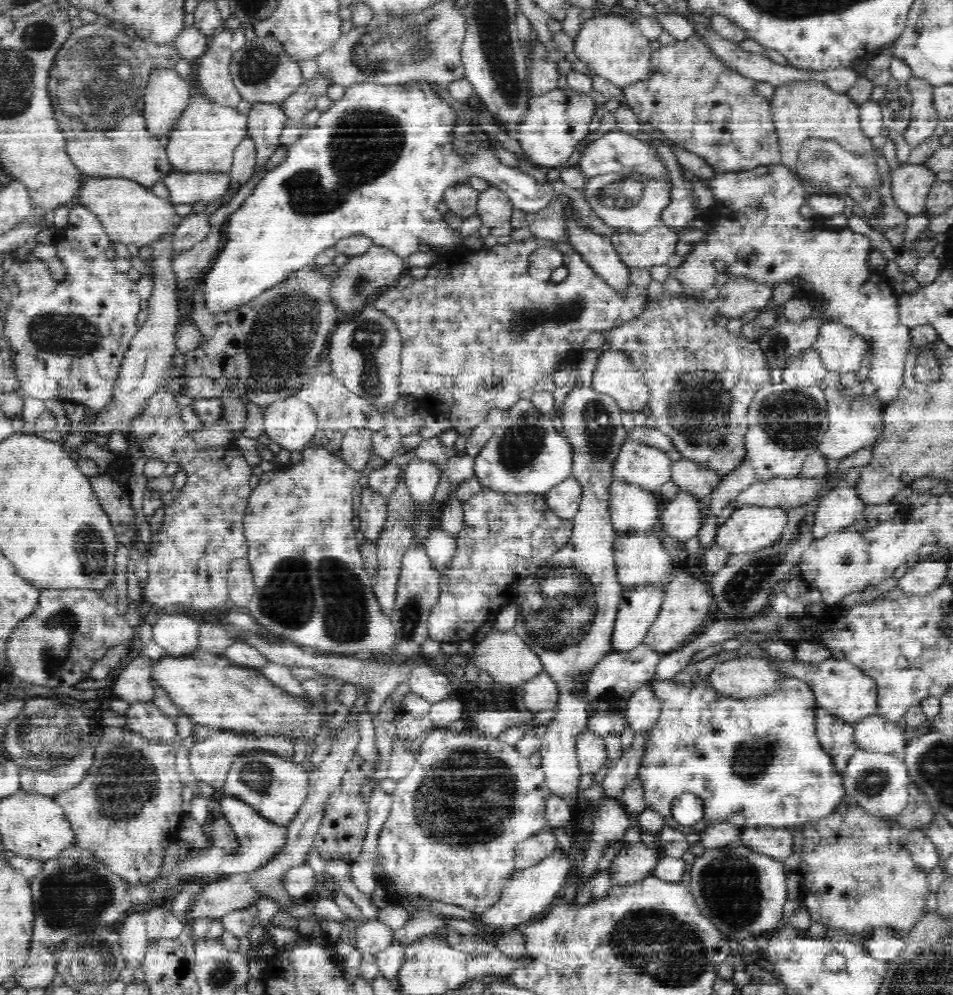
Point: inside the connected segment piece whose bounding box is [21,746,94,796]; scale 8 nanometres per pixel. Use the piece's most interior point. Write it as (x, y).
(52, 782)

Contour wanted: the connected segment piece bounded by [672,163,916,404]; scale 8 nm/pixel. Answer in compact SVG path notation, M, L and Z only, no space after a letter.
M782 163L773 164L772 166L756 166L756 168L752 168L752 170L736 170L727 173L718 172L718 175L709 180L709 186L715 196L715 200L720 202L726 210L730 210L730 214L713 222L714 225L707 231L707 239L697 243L692 252L685 257L684 263L673 270L672 273L682 284L685 284L686 286L699 287L700 290L706 290L709 287L714 286L720 287L724 284L724 282L726 282L726 280L728 280L728 276L736 276L736 274L744 274L750 278L759 279L760 282L766 282L772 287L780 282L790 282L790 280L796 276L809 281L812 288L807 296L812 300L816 300L815 295L821 294L822 301L826 301L826 303L828 303L828 316L826 316L826 321L840 320L840 322L844 322L845 324L848 324L848 326L854 328L854 330L860 332L860 335L862 335L865 340L871 340L873 342L868 377L870 384L873 384L876 388L876 394L878 394L879 397L887 404L892 400L892 398L896 398L900 387L902 387L906 353L908 353L912 348L912 338L910 333L916 326L912 326L912 328L910 328L910 326L904 326L904 324L902 324L899 320L900 297L897 297L896 293L893 292L892 285L888 285L889 283L885 275L883 273L879 274L867 263L868 255L874 250L874 248L870 245L870 239L868 239L868 236L861 234L860 232L853 232L852 226L848 225L840 226L838 228L820 229L820 226L813 226L812 221L804 219L804 217L799 214L799 208L806 204L804 201L804 187L802 187L802 184L803 181L797 176L797 174L793 173L792 169L789 169Z

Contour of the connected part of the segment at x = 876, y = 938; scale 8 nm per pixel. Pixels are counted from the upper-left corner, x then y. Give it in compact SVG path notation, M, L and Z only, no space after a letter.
M884 926L876 928L871 935L863 936L864 949L870 957L881 961L892 961L904 950L904 939Z

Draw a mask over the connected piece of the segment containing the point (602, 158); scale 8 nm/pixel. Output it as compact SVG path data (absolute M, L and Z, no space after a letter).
M618 130L608 131L601 138L593 140L581 153L579 165L586 176L594 177L604 173L630 174L634 171L657 174L664 170L654 149L646 141Z

